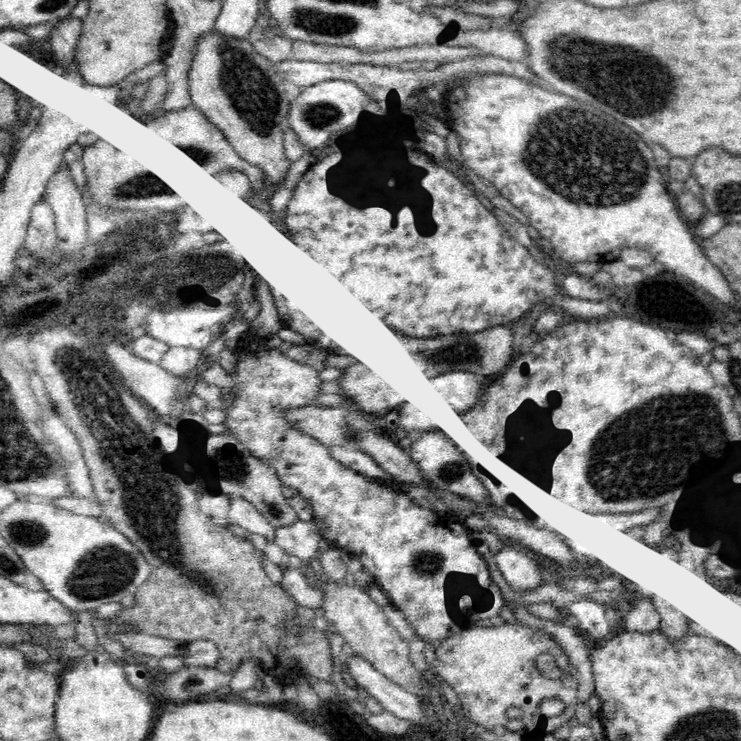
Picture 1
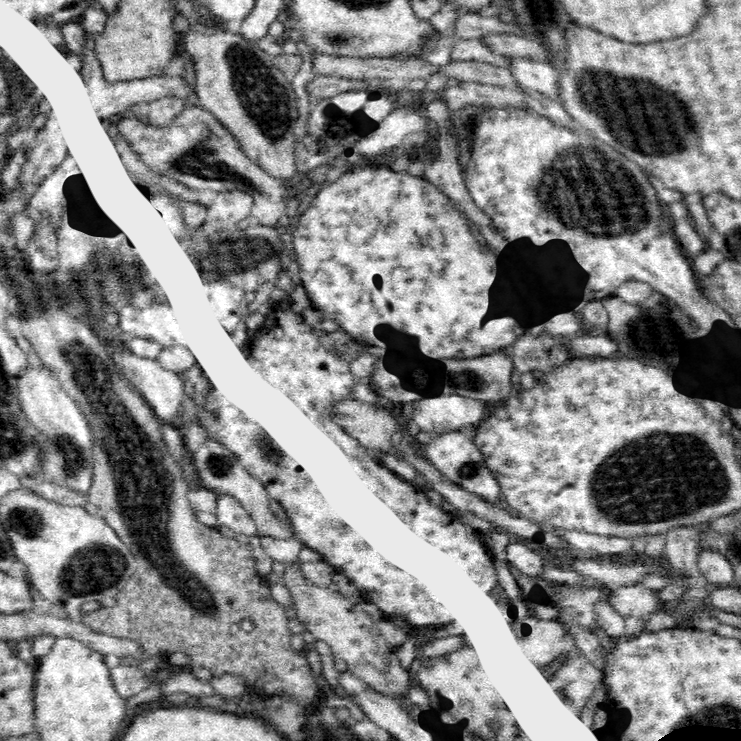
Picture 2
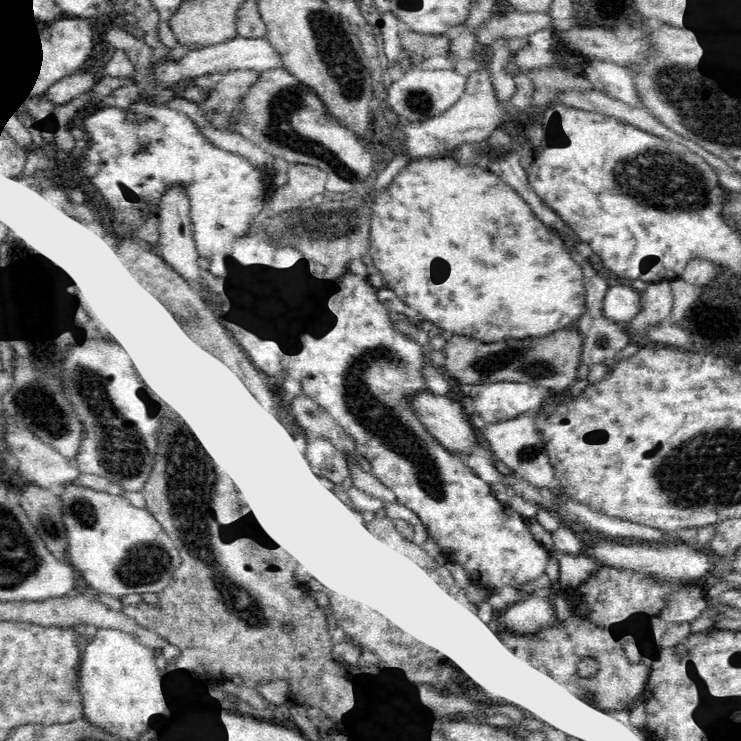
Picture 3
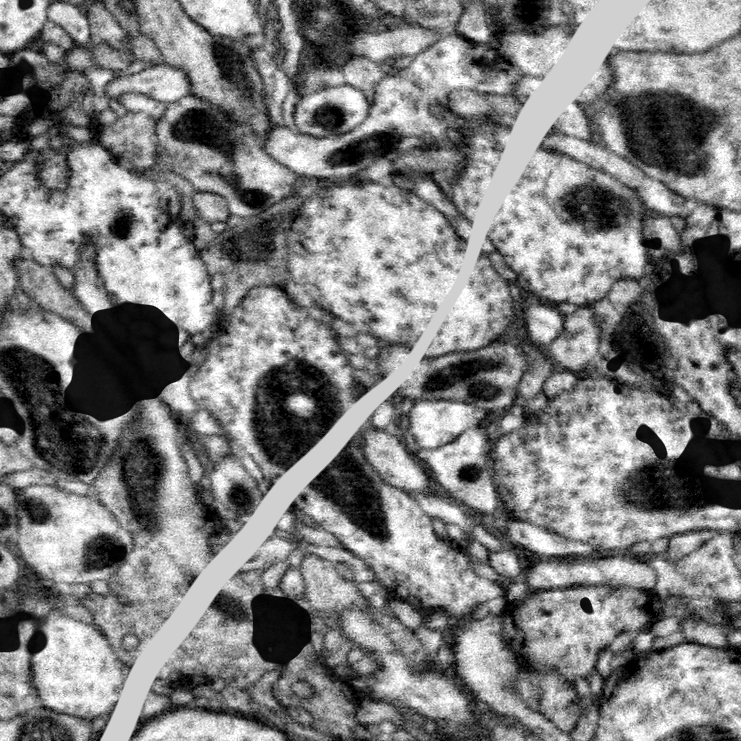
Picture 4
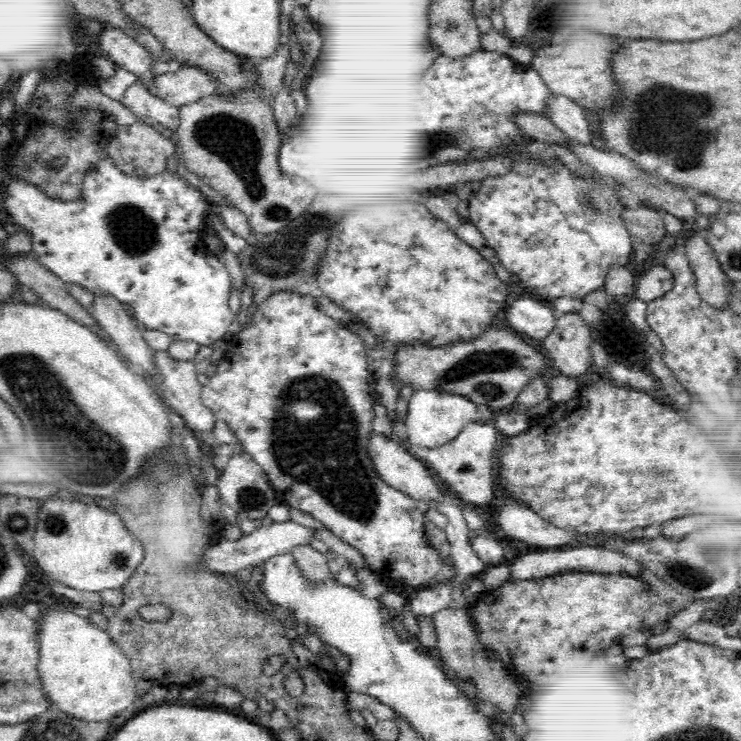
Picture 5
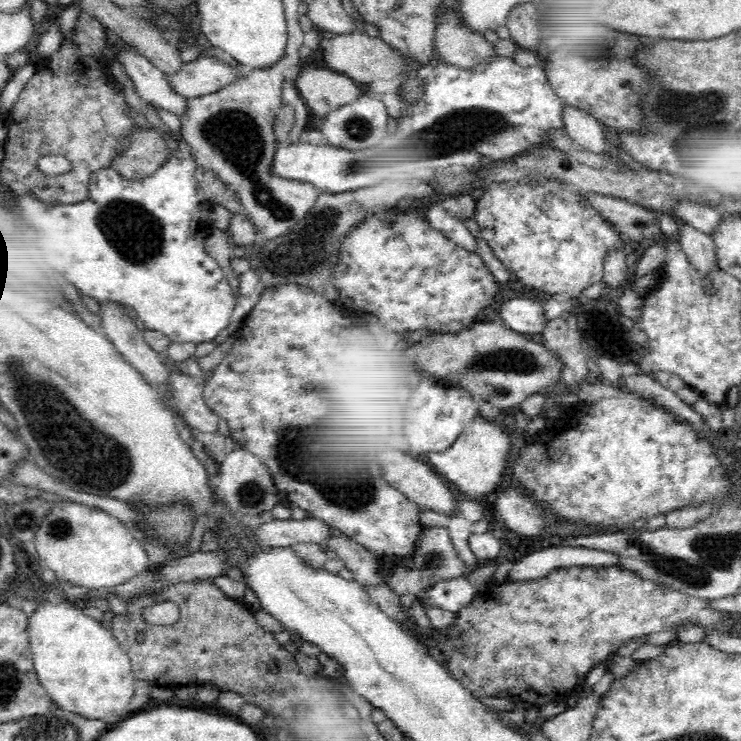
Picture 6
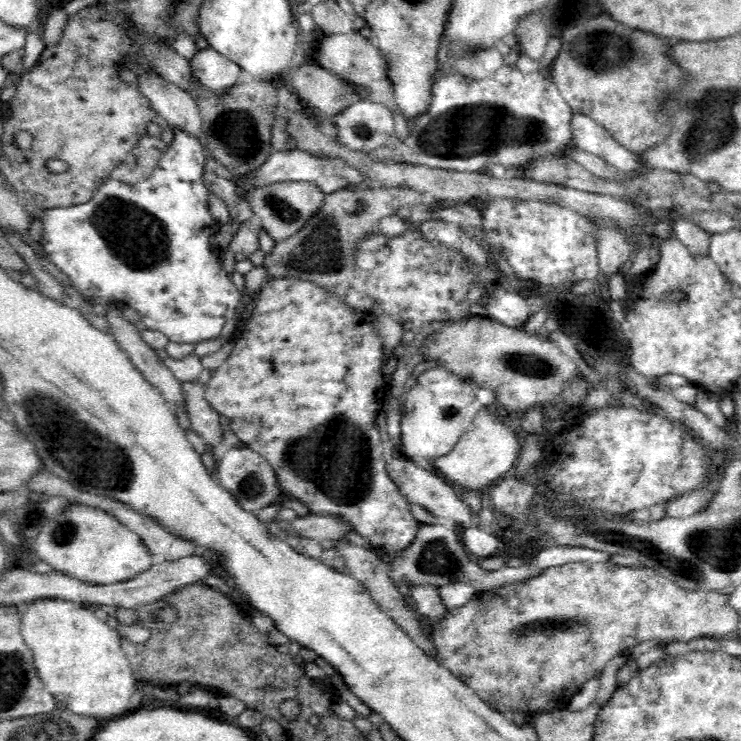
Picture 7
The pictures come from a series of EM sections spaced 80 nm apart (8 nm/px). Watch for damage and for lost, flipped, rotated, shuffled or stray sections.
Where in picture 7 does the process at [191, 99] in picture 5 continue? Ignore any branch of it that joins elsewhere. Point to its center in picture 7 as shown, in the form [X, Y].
[212, 70]

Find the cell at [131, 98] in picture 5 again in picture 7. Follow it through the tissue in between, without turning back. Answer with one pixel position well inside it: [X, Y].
[147, 246]

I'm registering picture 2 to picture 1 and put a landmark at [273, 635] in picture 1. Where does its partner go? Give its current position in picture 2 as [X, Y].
[256, 642]

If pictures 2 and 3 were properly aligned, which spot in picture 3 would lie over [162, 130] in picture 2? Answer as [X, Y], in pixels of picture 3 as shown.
[236, 100]

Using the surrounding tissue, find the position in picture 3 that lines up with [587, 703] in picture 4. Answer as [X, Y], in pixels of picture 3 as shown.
[638, 679]

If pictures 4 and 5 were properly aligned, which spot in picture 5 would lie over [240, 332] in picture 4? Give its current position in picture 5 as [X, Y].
[256, 343]

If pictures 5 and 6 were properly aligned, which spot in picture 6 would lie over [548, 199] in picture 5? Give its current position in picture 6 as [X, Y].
[548, 199]

